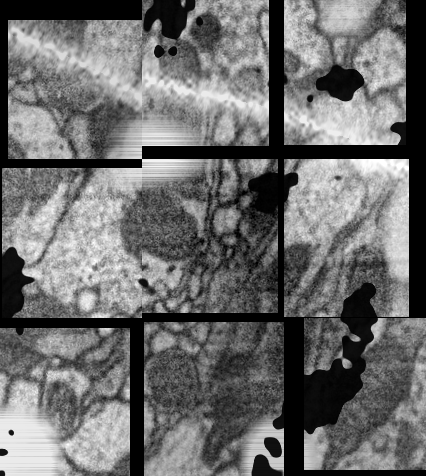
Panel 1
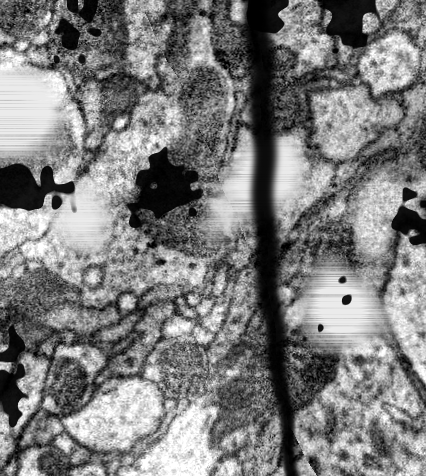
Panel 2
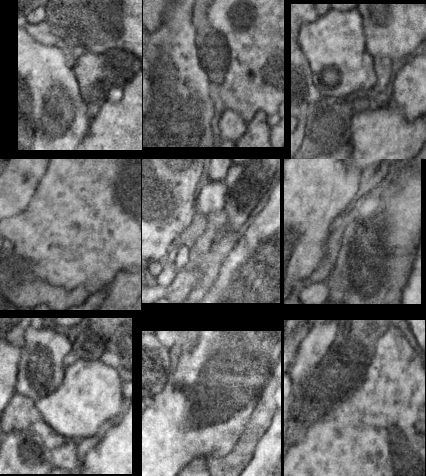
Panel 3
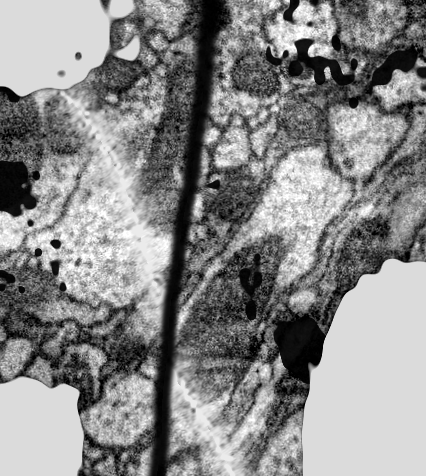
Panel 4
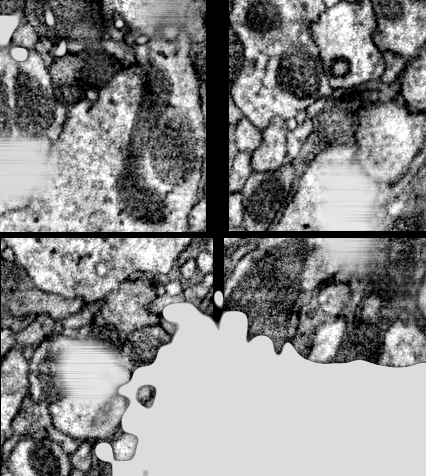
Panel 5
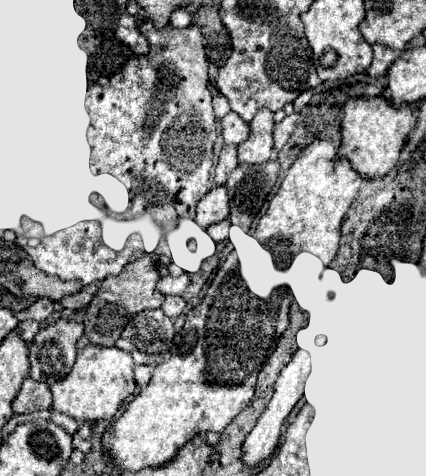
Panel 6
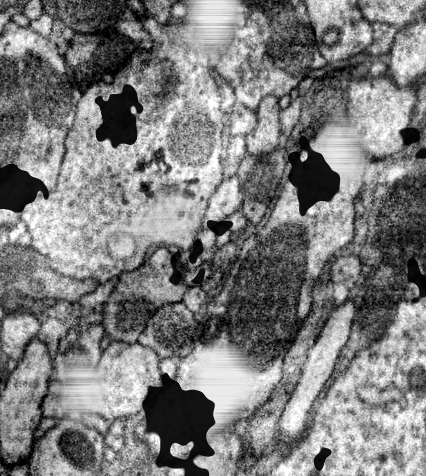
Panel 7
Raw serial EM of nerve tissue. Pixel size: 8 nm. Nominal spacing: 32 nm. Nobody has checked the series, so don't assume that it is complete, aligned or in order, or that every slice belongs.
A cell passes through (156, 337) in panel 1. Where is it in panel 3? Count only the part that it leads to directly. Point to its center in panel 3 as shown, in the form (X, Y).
(150, 295)

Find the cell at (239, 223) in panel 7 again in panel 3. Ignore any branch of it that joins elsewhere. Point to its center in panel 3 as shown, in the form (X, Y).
(218, 221)

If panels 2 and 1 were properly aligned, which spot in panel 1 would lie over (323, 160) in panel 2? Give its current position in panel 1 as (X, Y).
(353, 181)

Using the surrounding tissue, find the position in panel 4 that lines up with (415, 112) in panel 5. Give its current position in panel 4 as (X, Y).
(386, 113)

